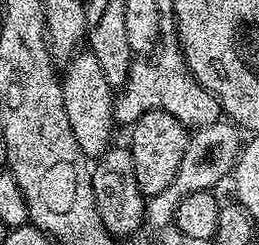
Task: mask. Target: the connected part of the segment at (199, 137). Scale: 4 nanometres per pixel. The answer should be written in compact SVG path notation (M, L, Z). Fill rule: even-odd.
M218 122L206 128L196 129L190 135L187 154L183 154L183 162L179 166L179 174L167 186L167 190L152 193L145 205L145 224L153 228L170 227L173 215L183 198L192 192L207 192L216 189L216 184L224 176L228 177L237 166L237 158L243 147L242 133L232 122Z

